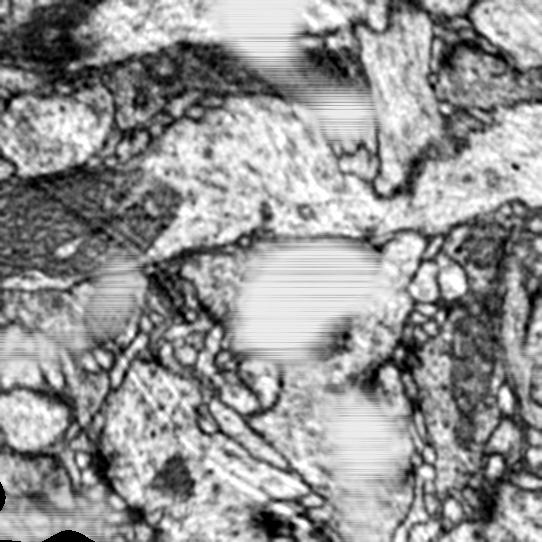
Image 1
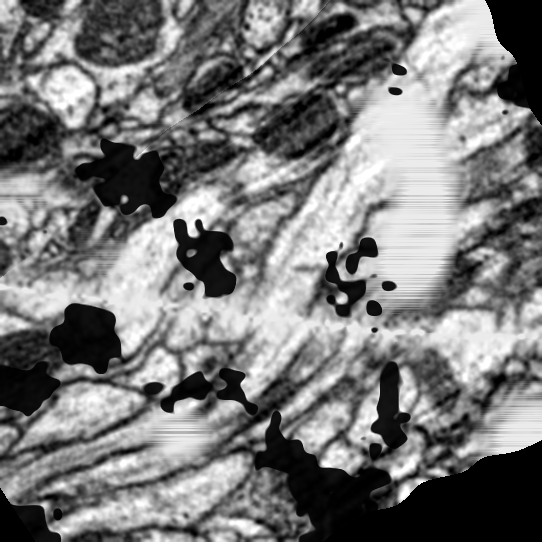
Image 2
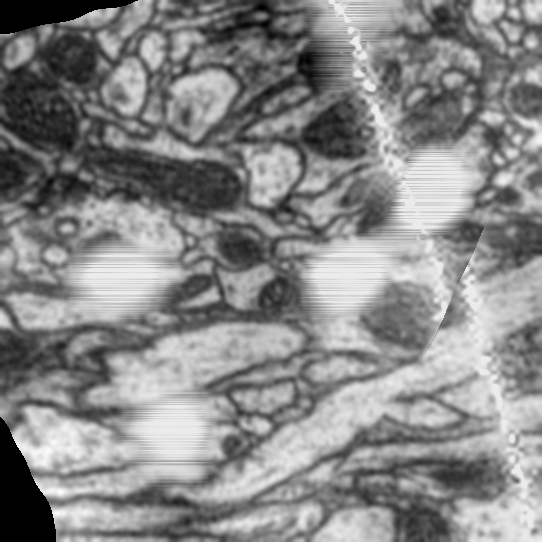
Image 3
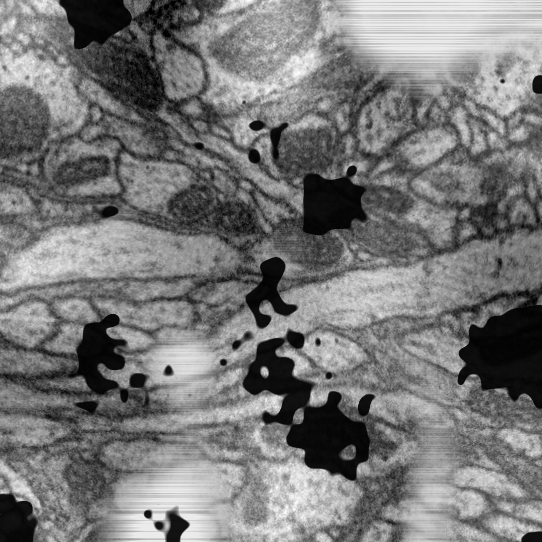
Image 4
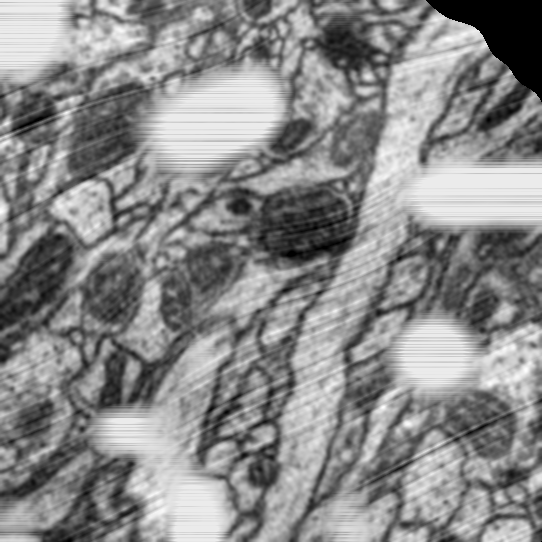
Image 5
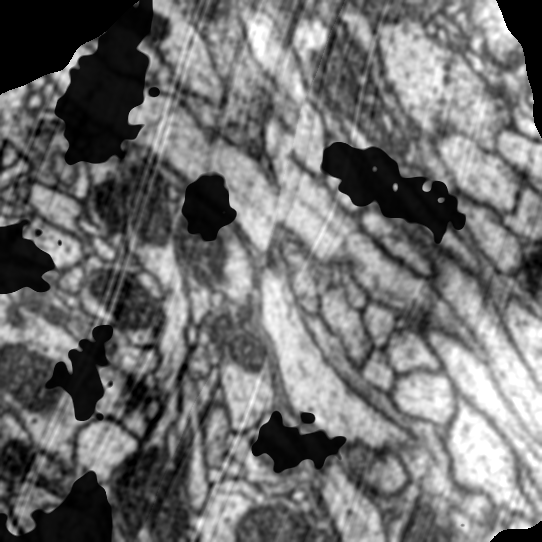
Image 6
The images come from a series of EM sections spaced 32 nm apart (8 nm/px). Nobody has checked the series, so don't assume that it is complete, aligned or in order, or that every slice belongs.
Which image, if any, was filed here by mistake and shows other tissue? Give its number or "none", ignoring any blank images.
1

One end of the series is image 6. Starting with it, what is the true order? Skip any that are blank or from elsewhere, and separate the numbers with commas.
6, 4, 2, 3, 5

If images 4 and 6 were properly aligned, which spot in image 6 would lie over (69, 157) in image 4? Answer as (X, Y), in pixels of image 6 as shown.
(268, 474)

